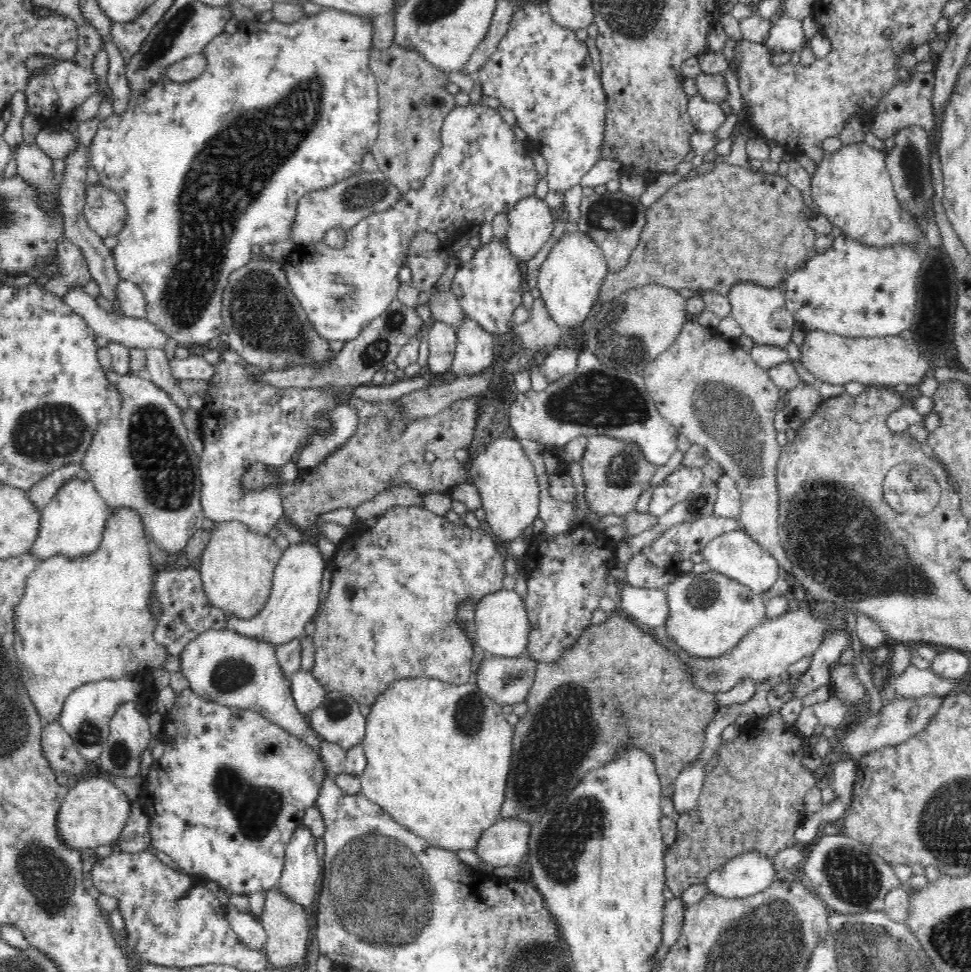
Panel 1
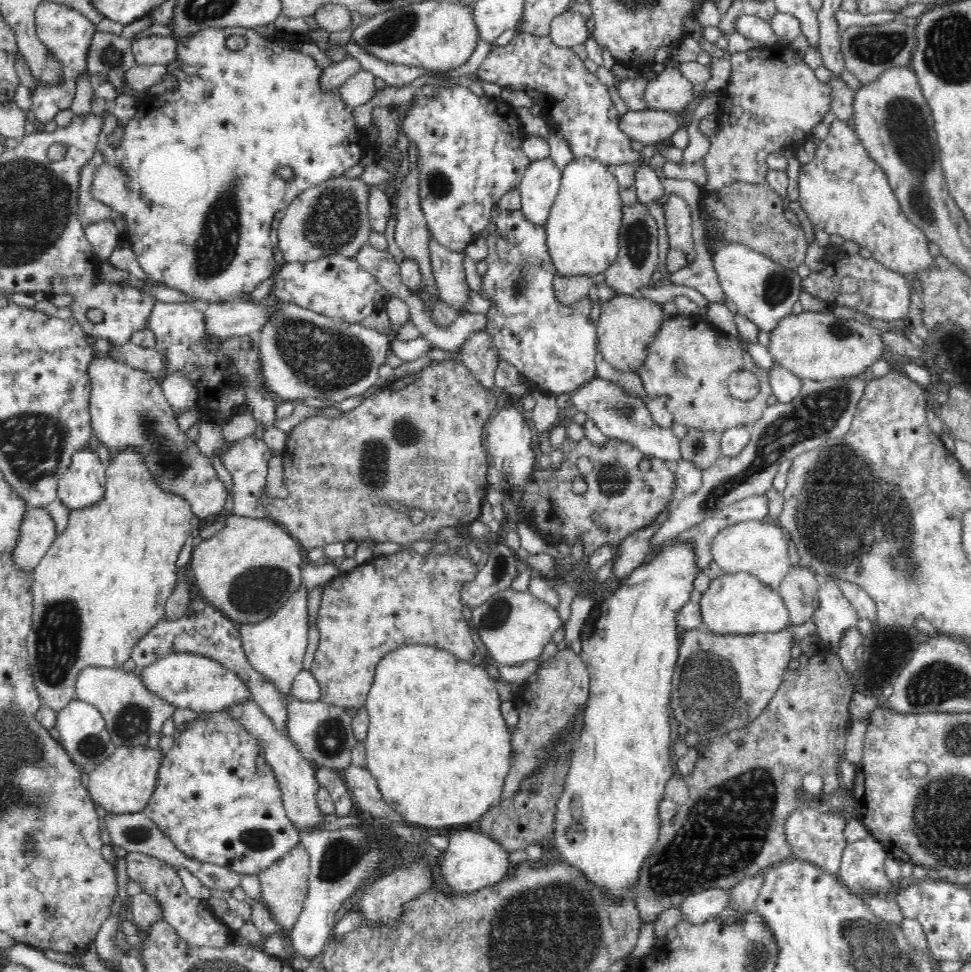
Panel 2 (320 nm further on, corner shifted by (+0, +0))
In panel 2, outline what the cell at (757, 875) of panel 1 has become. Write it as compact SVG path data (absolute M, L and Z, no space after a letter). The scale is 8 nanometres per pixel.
M714 887L692 893L679 906L682 918L687 918L692 924L705 924L716 915L730 907L730 887Z

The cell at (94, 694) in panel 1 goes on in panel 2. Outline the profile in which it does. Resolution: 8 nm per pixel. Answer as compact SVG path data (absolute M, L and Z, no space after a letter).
M69 700L67 705L57 712L55 728L60 732L58 741L79 767L86 764L100 764L114 752L116 747L111 741L111 733L106 728L100 709L88 701Z

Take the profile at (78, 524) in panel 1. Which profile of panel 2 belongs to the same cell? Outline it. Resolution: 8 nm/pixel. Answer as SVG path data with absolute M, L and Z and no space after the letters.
M91 448L76 453L71 458L68 470L59 478L57 499L69 512L96 506L106 492L106 469Z

